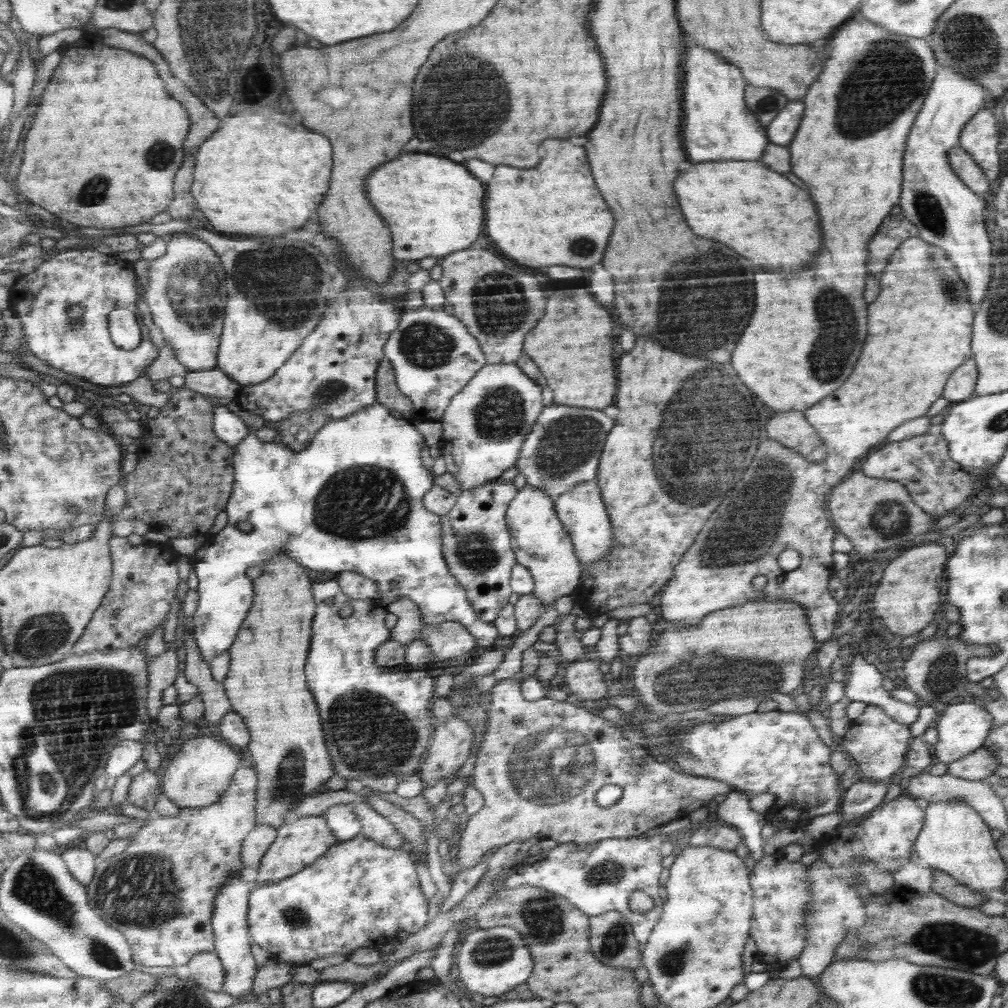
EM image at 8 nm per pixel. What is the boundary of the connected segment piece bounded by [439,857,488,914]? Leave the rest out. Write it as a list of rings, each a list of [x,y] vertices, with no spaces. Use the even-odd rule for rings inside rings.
[[[486,858],[472,868],[459,869],[456,872],[454,880],[451,883],[449,896],[444,899],[439,908],[439,913],[448,912],[448,910],[451,910],[458,903],[462,902],[464,897],[479,883],[488,866]]]

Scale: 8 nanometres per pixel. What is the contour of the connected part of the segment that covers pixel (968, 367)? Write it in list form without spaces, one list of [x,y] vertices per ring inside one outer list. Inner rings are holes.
[[[973,360],[966,361],[951,373],[944,389],[944,398],[952,402],[969,399],[975,394],[975,386],[979,378],[979,371]]]

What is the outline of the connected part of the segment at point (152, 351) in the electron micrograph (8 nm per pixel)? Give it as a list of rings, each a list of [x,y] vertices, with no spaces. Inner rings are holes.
[[[93,248],[67,249],[47,258],[35,272],[19,277],[10,290],[11,307],[22,319],[29,350],[38,358],[45,360],[50,367],[77,375],[96,385],[120,386],[128,382],[136,382],[143,376],[144,370],[147,368],[148,371],[160,356],[159,346],[151,337],[151,327],[144,325],[144,316],[136,307],[143,298],[138,283],[134,261],[122,260],[117,254],[104,254]],[[73,304],[84,306],[85,313],[82,317],[72,319],[68,316],[68,308]],[[122,307],[133,308],[142,325],[143,341],[134,350],[126,350],[118,346],[112,338],[110,315],[114,310]]]

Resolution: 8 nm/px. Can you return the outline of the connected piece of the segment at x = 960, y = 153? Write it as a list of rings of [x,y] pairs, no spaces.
[[[956,146],[950,152],[950,167],[954,168],[956,175],[963,180],[964,185],[972,189],[972,192],[986,192],[990,182],[986,180],[983,168],[975,162],[974,156],[968,154],[967,151]]]

